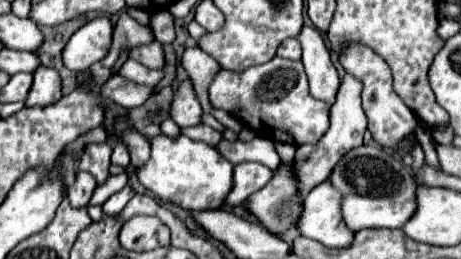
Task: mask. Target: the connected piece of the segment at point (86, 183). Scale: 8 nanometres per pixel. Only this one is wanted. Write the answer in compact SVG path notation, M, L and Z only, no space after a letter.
M77 172L75 182L67 190L67 198L69 198L71 206L73 208L87 208L91 196L95 192L95 188L97 188L97 184L95 184L95 180L93 180L91 174Z

